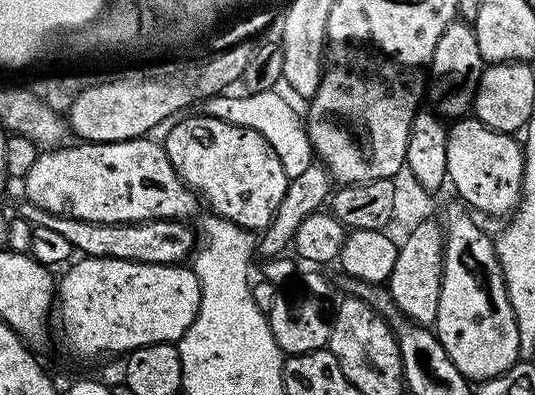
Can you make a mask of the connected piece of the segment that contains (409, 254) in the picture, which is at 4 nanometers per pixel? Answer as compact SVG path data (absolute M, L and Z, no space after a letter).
M429 218L412 232L410 238L403 246L398 248L395 267L387 282L389 293L398 309L408 317L408 320L416 321L418 324L431 325L436 322L438 315L439 291L441 290L442 265L445 262L444 253L444 230L436 222L436 218Z

